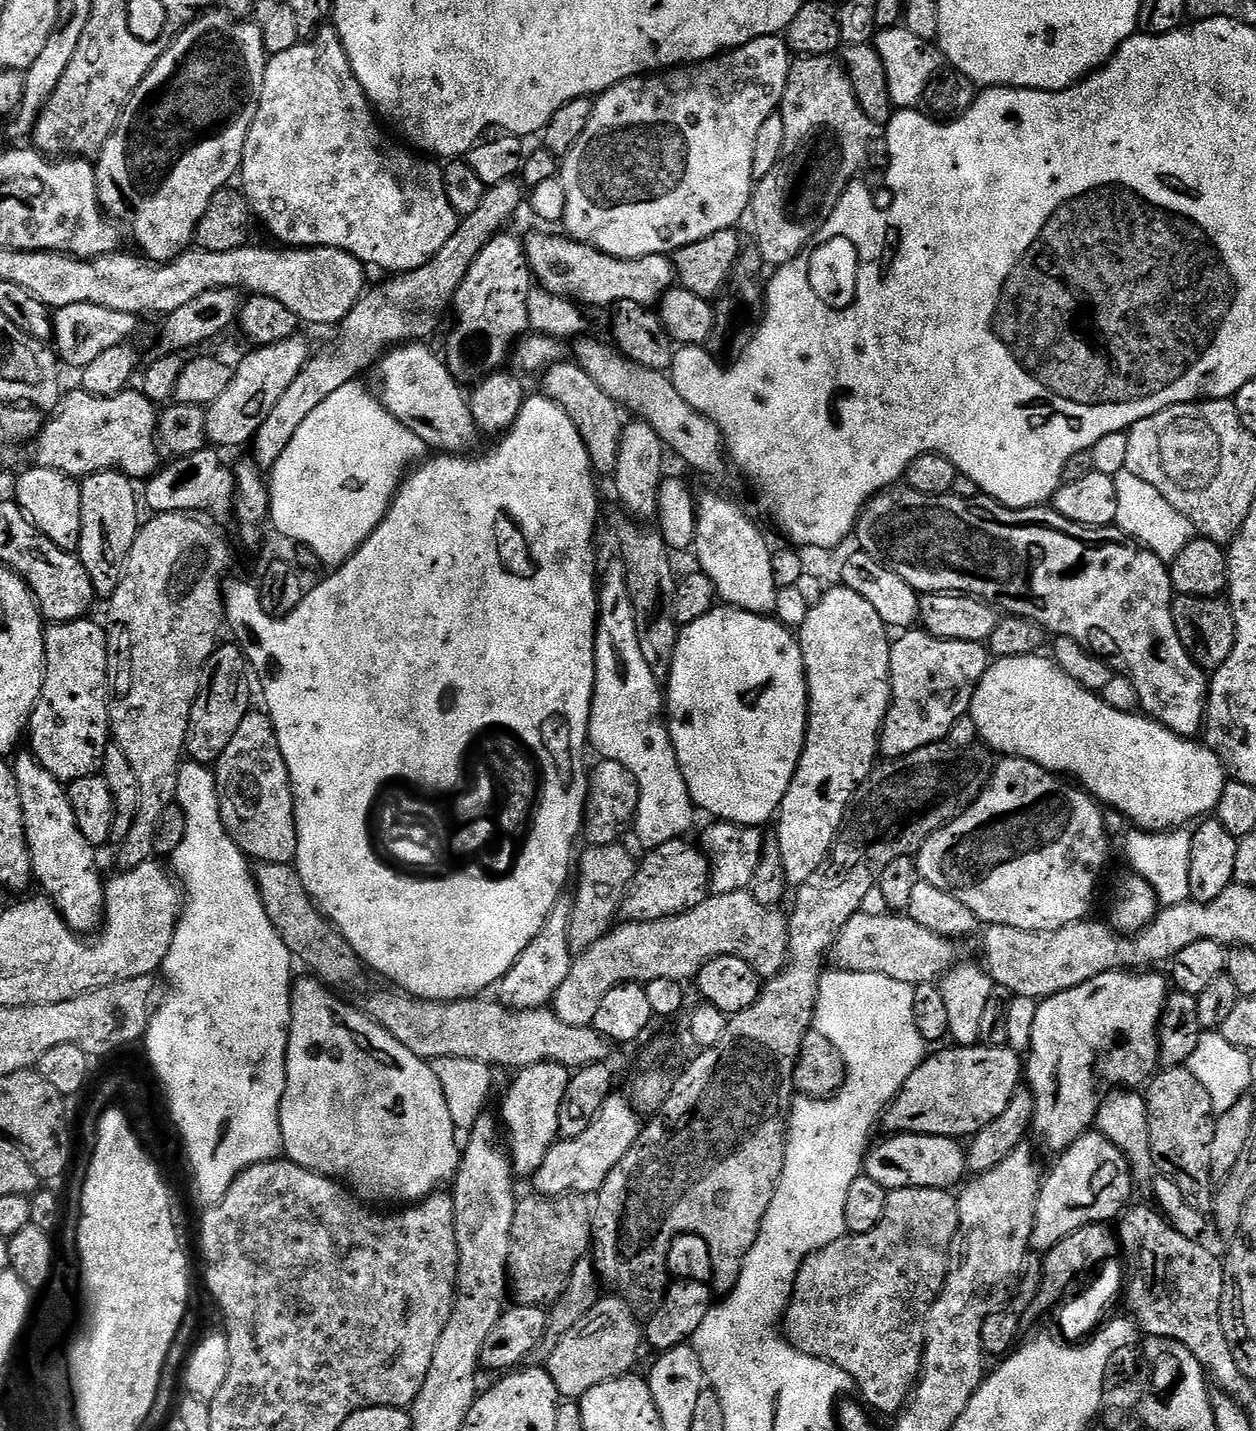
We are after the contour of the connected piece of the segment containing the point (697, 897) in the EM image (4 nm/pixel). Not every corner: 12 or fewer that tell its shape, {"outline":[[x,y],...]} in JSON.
{"outline":[[687,839],[643,853],[619,919],[688,912],[710,895],[710,861]]}

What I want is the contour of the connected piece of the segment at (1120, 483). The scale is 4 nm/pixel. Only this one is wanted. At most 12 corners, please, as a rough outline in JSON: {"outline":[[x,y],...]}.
{"outline":[[1125,470],[1115,527],[1171,562],[1192,523],[1154,486]]}

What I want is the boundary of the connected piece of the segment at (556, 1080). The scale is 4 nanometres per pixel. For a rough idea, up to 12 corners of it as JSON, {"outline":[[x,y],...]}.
{"outline":[[569,1069],[515,1073],[500,1104],[506,1155],[531,1178],[557,1143]]}

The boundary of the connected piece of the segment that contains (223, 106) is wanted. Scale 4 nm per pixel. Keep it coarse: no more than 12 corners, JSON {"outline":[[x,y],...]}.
{"outline":[[262,27],[175,33],[95,161],[105,213],[175,260],[238,172]]}

